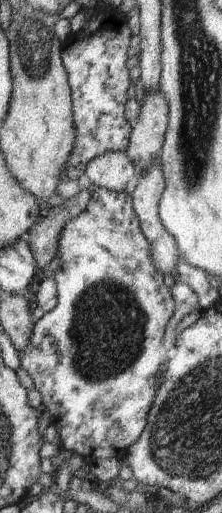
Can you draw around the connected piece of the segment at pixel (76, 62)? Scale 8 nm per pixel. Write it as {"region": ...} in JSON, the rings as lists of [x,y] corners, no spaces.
{"region":[[[107,19],[97,31],[87,32],[82,30],[73,35],[66,43],[63,43],[61,59],[67,72],[68,82],[71,88],[71,103],[73,123],[75,126],[74,146],[70,156],[61,170],[61,180],[78,180],[84,174],[87,164],[96,157],[112,151],[125,151],[129,145],[131,124],[125,117],[125,104],[128,99],[127,90],[133,85],[135,72],[126,66],[128,60],[128,46],[132,32],[126,22],[117,22]]]}

